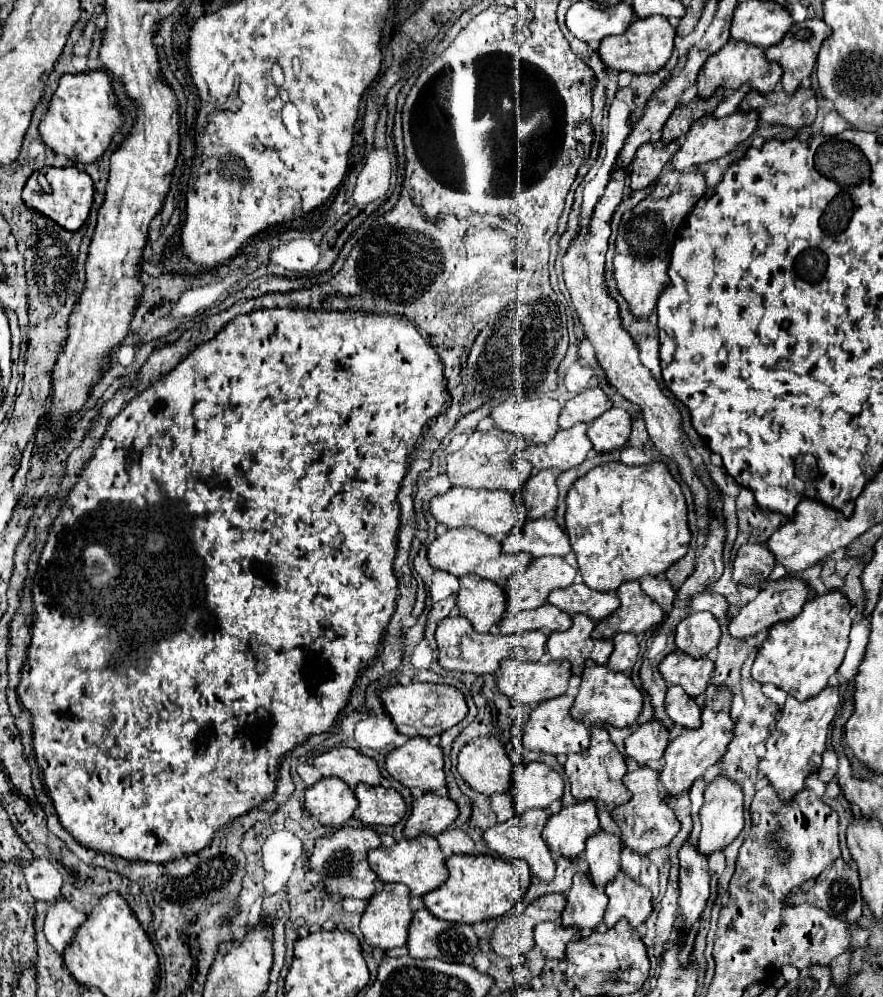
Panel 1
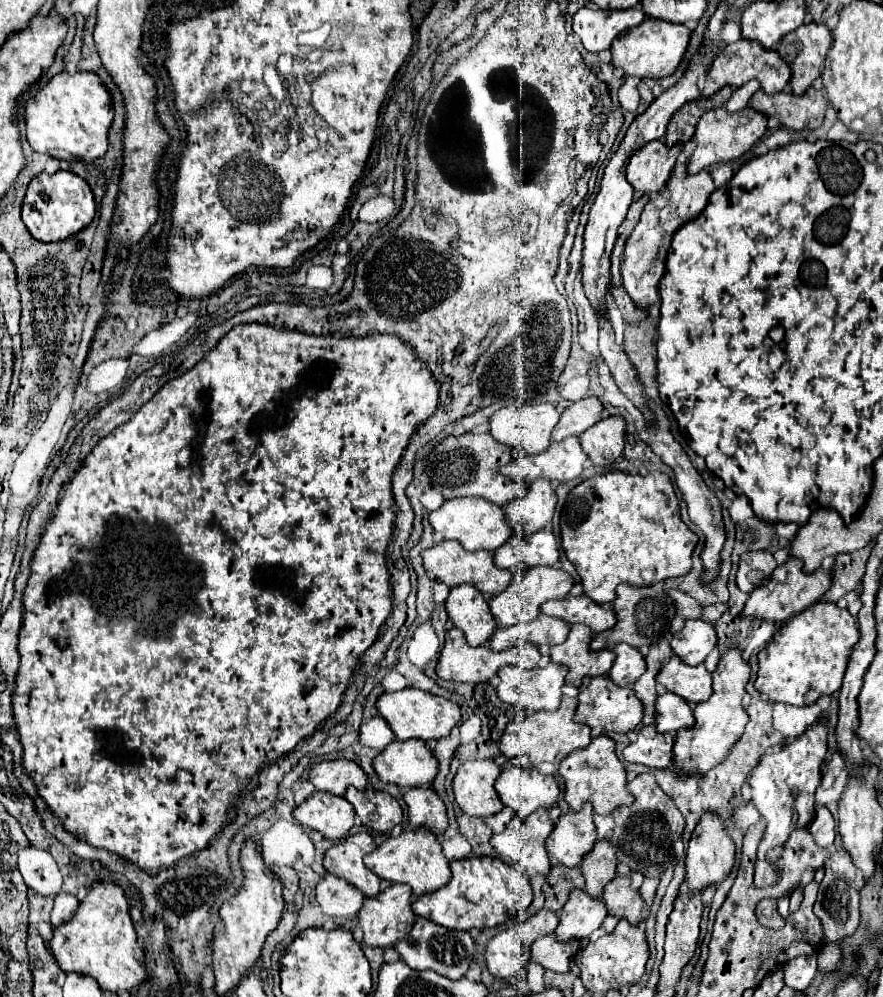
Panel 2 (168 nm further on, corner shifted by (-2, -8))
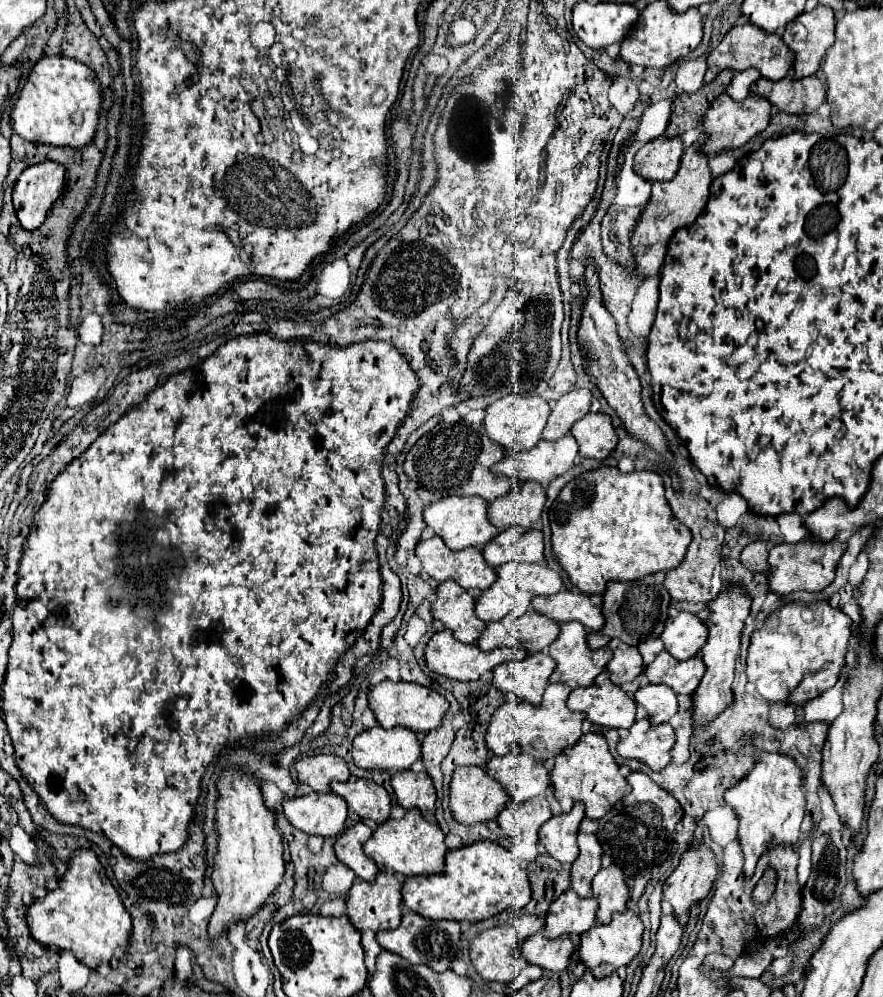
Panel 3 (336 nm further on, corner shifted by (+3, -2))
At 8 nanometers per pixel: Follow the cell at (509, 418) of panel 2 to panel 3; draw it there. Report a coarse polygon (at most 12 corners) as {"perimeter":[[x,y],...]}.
{"perimeter":[[508,394],[486,408],[488,436],[514,452],[542,440],[550,404]]}

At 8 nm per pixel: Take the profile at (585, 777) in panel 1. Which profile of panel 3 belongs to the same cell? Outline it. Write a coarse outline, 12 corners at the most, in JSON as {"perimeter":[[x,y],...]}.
{"perimeter":[[598,732],[582,734],[550,772],[564,812],[602,818],[626,778]]}

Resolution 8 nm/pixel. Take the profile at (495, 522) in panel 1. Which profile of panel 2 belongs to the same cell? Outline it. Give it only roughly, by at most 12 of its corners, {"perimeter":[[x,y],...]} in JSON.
{"perimeter":[[473,496],[429,514],[465,550],[495,552],[513,528],[501,506]]}

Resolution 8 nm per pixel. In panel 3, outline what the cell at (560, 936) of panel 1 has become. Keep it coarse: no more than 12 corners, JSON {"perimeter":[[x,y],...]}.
{"perimeter":[[540,932],[526,938],[520,954],[550,972],[568,968],[574,944]]}

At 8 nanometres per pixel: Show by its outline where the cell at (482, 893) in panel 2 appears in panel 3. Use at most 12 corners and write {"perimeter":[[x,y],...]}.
{"perimeter":[[496,842],[448,850],[442,874],[406,878],[430,920],[522,910],[530,884]]}

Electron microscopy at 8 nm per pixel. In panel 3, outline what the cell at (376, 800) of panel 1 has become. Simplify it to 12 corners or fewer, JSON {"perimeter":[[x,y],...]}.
{"perimeter":[[366,778],[332,782],[348,810],[382,824],[392,800],[380,784]]}

